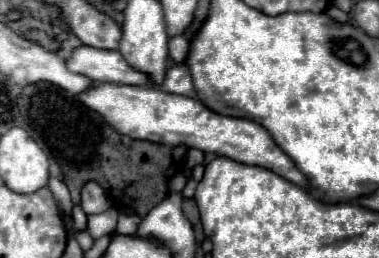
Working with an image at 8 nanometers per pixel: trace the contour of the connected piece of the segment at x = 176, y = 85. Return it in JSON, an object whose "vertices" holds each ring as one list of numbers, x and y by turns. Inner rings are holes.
{"vertices":[[187,62,169,66,167,72,165,72,165,80,157,88,161,88,163,92,183,94,183,96,191,96,191,98,197,96,195,88,193,88,193,78,191,78,191,72,189,72]]}

